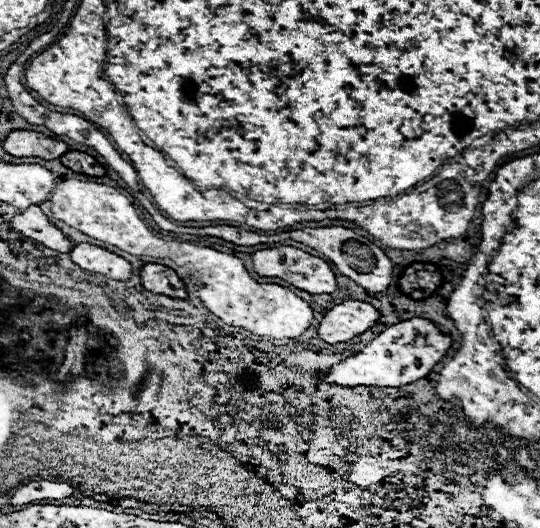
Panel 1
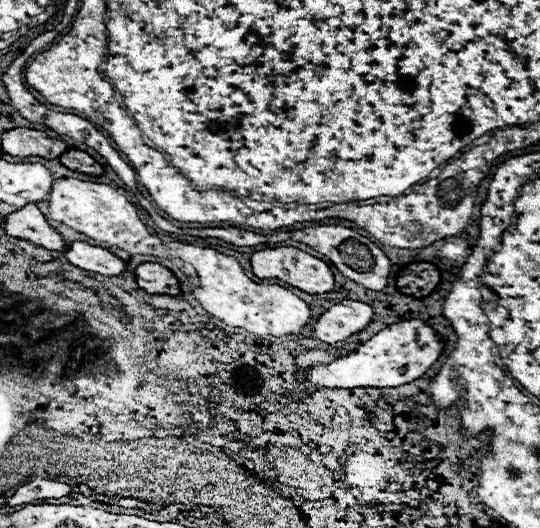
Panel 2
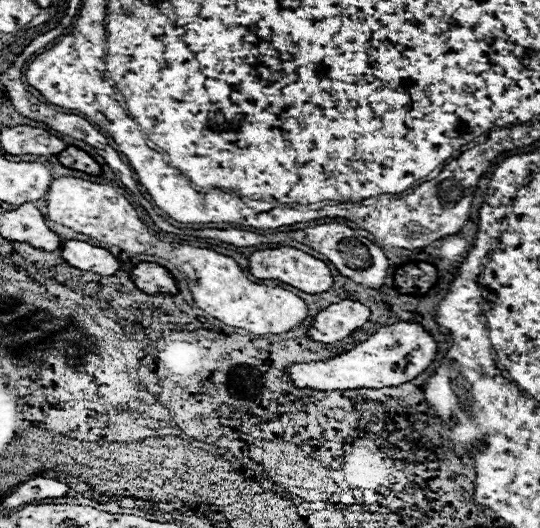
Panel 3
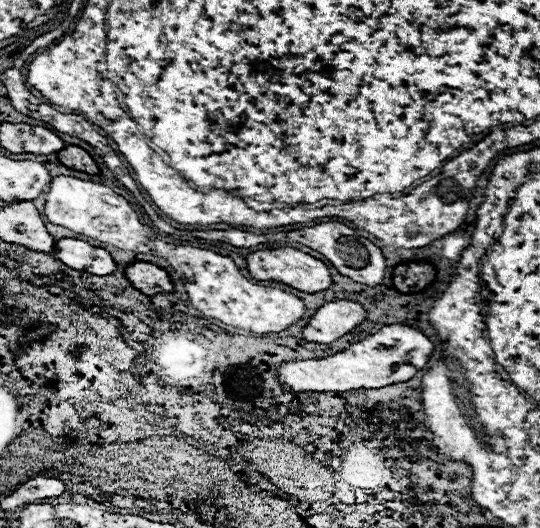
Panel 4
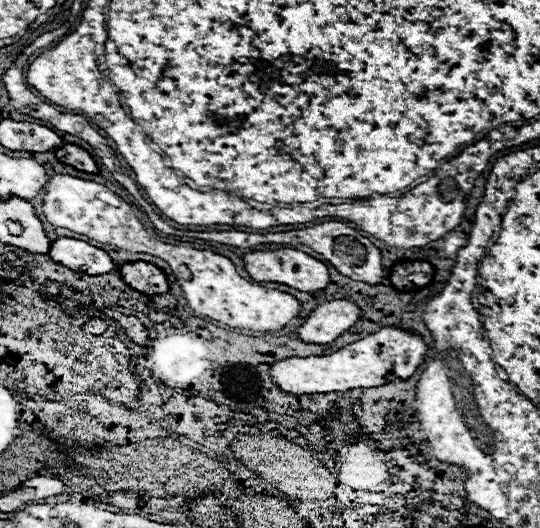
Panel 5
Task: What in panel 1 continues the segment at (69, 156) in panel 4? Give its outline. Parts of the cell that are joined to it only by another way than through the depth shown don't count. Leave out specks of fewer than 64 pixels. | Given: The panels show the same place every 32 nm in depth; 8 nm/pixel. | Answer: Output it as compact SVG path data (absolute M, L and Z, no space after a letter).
M66 152L66 156L60 158L62 164L66 168L70 168L72 172L78 172L78 174L86 174L86 176L104 176L106 170L96 162L96 158L84 154L84 152Z

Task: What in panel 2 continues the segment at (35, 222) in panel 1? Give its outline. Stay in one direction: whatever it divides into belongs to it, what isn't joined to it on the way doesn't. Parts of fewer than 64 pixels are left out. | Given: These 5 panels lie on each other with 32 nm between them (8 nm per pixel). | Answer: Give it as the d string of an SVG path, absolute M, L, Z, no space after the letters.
M28 204L26 208L10 214L4 220L4 230L10 236L16 236L20 240L30 240L38 246L44 246L48 250L64 252L68 250L68 242L62 238L62 234L48 226L46 216L40 212L36 204Z

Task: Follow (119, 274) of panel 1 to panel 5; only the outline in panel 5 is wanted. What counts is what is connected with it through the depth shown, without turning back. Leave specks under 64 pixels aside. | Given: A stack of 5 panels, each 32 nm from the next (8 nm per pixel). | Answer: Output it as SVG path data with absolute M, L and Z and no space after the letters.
M74 238L54 240L48 256L74 272L84 272L90 276L102 276L116 268L106 250Z

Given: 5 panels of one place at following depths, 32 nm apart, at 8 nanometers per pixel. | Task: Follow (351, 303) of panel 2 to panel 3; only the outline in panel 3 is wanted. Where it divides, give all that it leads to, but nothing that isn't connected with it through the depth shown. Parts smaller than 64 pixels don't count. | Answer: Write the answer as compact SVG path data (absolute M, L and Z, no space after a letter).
M342 300L338 304L324 308L314 318L312 328L308 330L308 338L324 344L334 344L350 336L354 330L362 328L368 320L370 320L368 306L354 300Z

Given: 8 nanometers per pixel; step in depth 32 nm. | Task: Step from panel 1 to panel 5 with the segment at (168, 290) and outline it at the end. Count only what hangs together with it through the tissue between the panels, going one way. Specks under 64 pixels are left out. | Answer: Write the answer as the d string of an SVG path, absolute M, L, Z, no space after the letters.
M130 262L130 264L124 264L120 274L122 274L122 278L134 290L138 290L142 294L148 294L148 296L152 296L152 294L164 294L164 292L170 290L166 272L160 270L154 264L148 264L148 262Z

